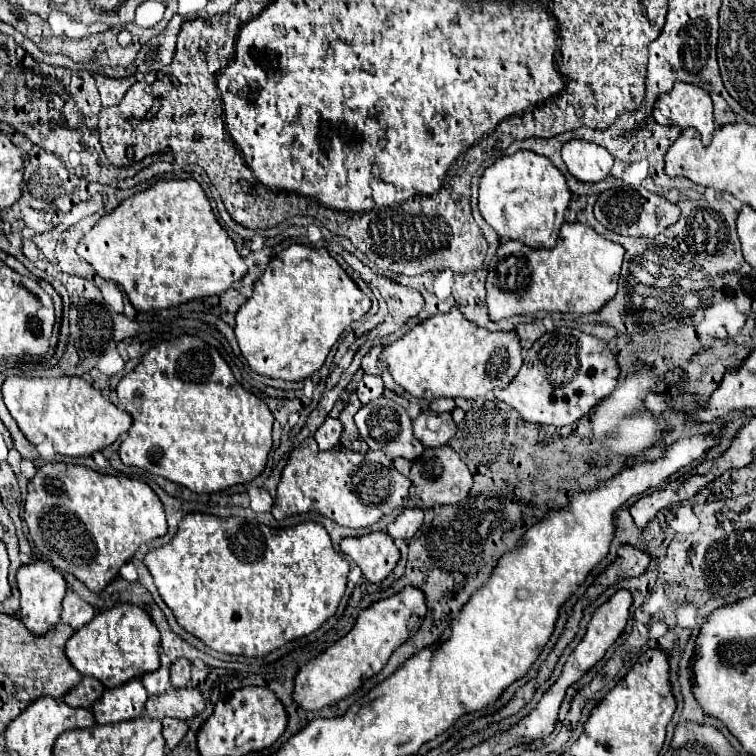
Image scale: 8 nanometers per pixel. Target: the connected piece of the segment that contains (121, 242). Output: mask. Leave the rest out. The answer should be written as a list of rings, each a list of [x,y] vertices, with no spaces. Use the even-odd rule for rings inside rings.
[[[194,179],[158,181],[146,191],[122,201],[114,211],[102,215],[92,231],[82,237],[76,253],[86,259],[102,279],[122,285],[130,303],[138,311],[178,307],[198,297],[218,295],[232,285],[232,277],[244,277],[248,273],[248,267],[238,255],[234,241],[216,221],[202,187]]]

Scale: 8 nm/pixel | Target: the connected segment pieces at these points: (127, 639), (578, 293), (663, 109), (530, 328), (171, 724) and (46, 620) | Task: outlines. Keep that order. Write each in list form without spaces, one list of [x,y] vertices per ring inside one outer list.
[[[116,605],[96,613],[90,623],[74,631],[66,643],[66,655],[82,675],[98,677],[106,689],[120,687],[160,667],[160,631],[156,623],[152,623],[152,617],[140,607]]]
[[[564,223],[558,235],[558,243],[552,251],[534,251],[518,241],[506,241],[496,251],[494,259],[488,265],[488,279],[486,279],[486,303],[492,321],[500,321],[512,315],[532,315],[536,311],[548,313],[592,313],[598,311],[604,303],[608,303],[618,289],[620,267],[624,259],[624,247],[612,243],[598,235],[592,227],[584,223]]]
[[[674,83],[672,91],[662,93],[654,103],[654,119],[660,125],[694,127],[702,135],[702,143],[710,145],[716,129],[712,115],[712,99],[702,87],[688,83]]]
[[[534,321],[534,323],[520,323],[520,325],[516,325],[516,329],[514,329],[514,331],[518,333],[520,343],[522,343],[522,347],[524,347],[524,349],[530,349],[530,347],[532,347],[532,343],[534,343],[540,335],[544,335],[544,333],[546,333],[546,329],[544,329],[542,321]]]
[[[166,717],[166,719],[162,719],[162,725],[164,725],[162,733],[164,733],[166,745],[168,745],[170,749],[174,749],[174,747],[180,743],[180,739],[186,735],[186,731],[188,731],[188,723],[182,721],[182,719]]]
[[[32,561],[28,565],[22,565],[16,573],[18,589],[20,589],[20,619],[34,635],[48,633],[58,621],[62,611],[62,599],[66,595],[66,581],[60,573],[56,573],[48,563],[44,561]]]

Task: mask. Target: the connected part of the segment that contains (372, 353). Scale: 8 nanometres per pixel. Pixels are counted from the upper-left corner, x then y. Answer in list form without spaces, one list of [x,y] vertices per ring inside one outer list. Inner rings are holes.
[[[372,347],[368,351],[368,355],[362,359],[362,369],[364,373],[372,373],[372,375],[382,375],[382,371],[386,371],[386,361],[380,359],[382,347]]]

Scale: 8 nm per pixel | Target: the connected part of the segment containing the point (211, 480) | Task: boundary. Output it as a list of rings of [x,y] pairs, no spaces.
[[[182,335],[170,343],[152,347],[142,363],[120,379],[116,391],[118,397],[126,401],[126,411],[134,419],[128,439],[118,451],[124,465],[166,477],[196,493],[214,493],[238,483],[248,483],[264,471],[272,447],[274,415],[262,399],[248,393],[234,379],[232,369],[220,353],[200,337]]]

